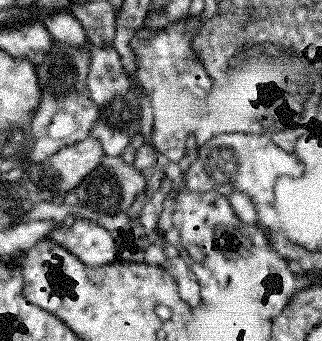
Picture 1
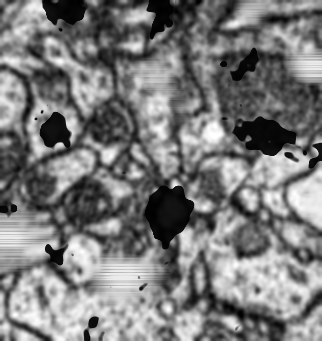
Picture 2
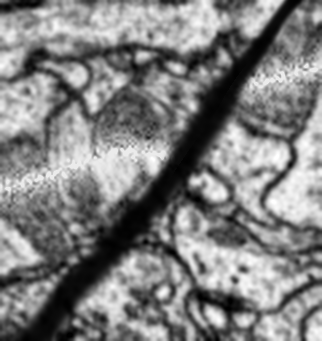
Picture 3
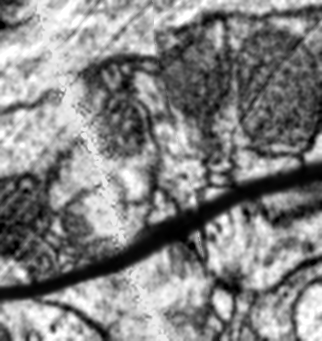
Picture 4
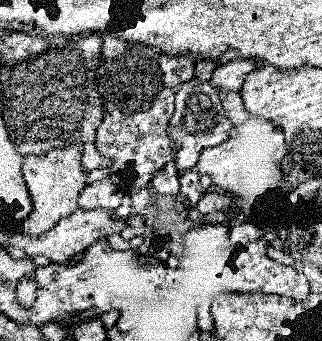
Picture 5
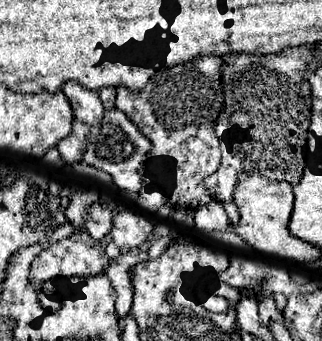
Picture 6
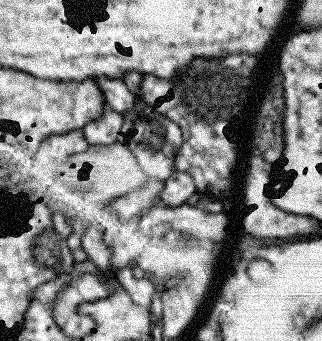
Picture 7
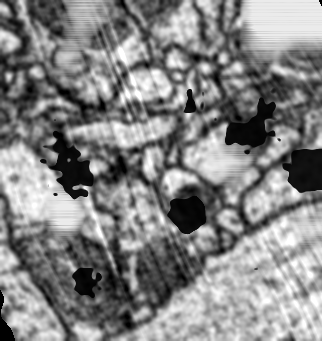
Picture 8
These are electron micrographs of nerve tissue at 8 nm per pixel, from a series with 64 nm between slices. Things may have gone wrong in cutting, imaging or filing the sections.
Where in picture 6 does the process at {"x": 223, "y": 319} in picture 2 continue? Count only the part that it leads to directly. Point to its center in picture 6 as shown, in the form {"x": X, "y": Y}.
{"x": 248, "y": 319}

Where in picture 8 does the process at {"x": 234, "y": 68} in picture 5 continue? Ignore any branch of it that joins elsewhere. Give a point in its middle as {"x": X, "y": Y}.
{"x": 230, "y": 219}

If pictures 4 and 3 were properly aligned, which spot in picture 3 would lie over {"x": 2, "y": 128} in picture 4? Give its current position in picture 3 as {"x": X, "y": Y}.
{"x": 5, "y": 94}

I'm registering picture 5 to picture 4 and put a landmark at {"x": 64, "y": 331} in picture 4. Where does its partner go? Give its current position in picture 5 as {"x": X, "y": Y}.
{"x": 272, "y": 321}

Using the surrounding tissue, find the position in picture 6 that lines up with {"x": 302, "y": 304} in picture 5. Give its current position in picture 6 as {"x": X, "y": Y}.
{"x": 32, "y": 285}

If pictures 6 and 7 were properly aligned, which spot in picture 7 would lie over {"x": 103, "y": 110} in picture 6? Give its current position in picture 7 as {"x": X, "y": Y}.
{"x": 128, "y": 91}

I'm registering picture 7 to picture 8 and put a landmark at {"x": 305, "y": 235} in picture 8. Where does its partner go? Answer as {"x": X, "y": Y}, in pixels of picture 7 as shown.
{"x": 61, "y": 50}

